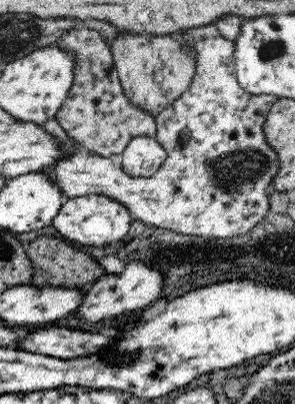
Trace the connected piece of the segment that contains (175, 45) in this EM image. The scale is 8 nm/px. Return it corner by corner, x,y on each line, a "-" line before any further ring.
128,33
112,41
113,63
121,82
124,96
128,102
153,116
180,99
189,89
196,73
195,61
189,55
188,46
184,41
178,41
179,35
138,35

